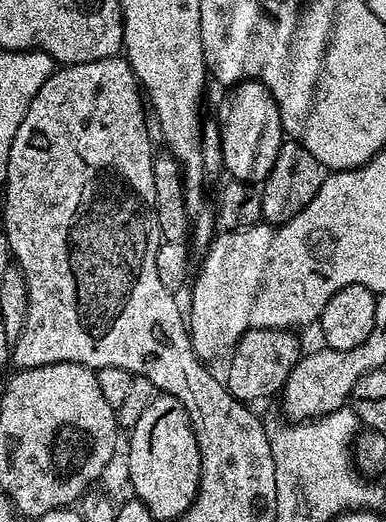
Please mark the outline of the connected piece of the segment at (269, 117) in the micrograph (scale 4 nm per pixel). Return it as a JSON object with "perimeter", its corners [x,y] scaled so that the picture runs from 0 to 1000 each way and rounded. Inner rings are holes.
{"perimeter":[[[614,157],[570,195],[565,232],[573,249],[578,324],[617,349],[681,351],[705,326],[725,282],[741,270],[725,209],[699,176],[676,157]]]}

